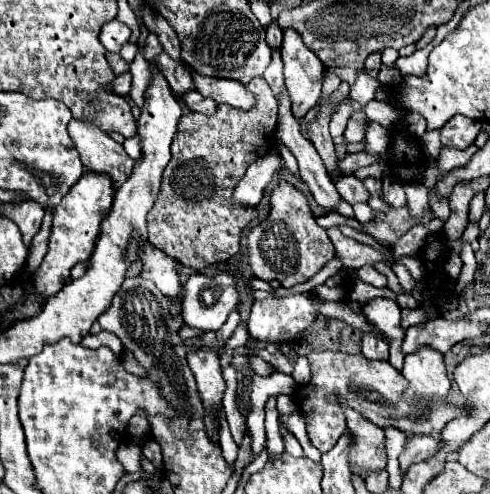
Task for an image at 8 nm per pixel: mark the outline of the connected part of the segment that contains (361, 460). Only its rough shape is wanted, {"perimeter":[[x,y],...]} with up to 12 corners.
{"perimeter":[[344,409],[354,433],[350,463],[364,477],[386,467],[384,431]]}

